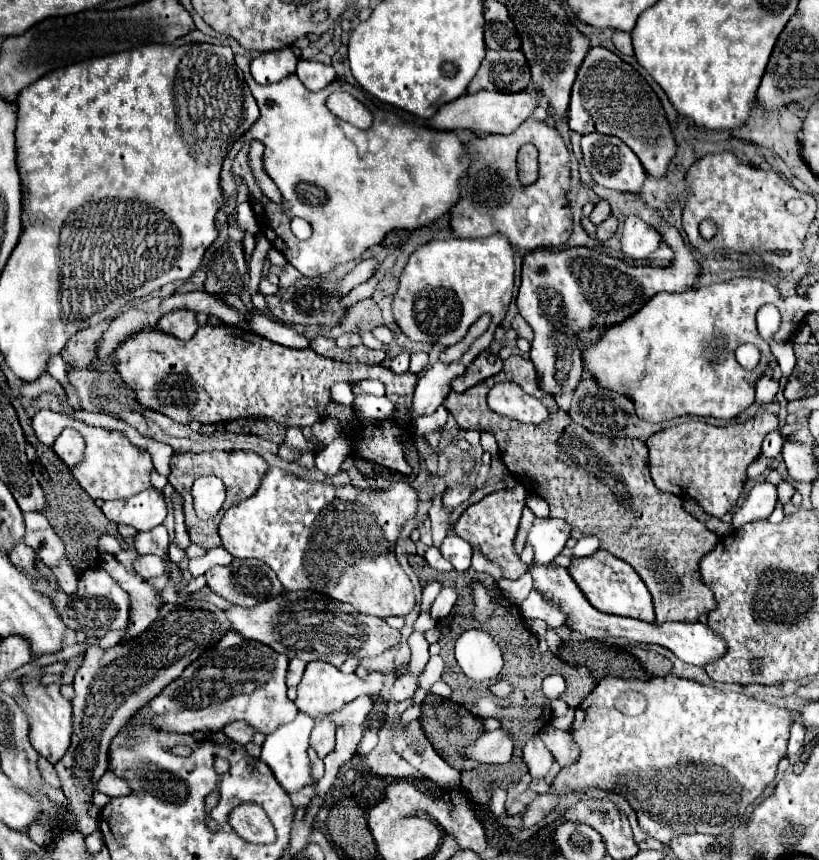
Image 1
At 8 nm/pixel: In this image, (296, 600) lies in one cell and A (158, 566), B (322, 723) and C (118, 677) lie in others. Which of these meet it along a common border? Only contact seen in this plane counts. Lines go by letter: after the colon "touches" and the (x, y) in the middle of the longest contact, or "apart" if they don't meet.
A: apart
B: touches (325, 661)
C: touches (228, 620)

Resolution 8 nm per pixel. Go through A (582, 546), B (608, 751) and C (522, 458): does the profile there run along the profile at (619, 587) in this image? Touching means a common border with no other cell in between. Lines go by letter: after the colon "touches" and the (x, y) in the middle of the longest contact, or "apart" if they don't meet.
A: touches (587, 555)
B: apart
C: touches (637, 575)

